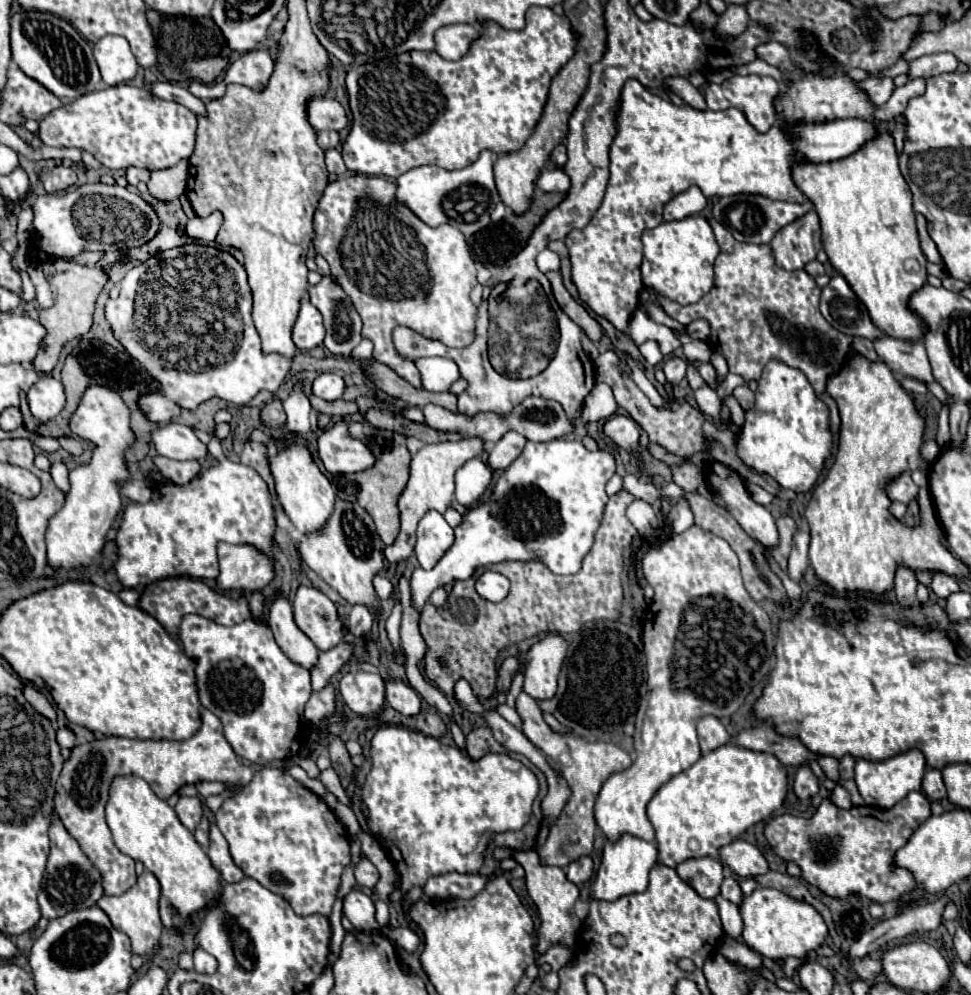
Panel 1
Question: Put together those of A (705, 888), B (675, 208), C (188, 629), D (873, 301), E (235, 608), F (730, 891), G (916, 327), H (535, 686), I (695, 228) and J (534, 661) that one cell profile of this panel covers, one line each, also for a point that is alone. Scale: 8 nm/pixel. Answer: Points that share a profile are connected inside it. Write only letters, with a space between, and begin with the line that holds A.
A
B
C
D G
E
F
H J
I

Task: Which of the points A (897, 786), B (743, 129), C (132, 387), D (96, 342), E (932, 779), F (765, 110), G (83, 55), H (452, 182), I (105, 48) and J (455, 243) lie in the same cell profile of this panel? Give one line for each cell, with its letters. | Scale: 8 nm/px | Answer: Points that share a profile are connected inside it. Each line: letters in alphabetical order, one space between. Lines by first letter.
A
B
C D
E
F
G
H
I
J

